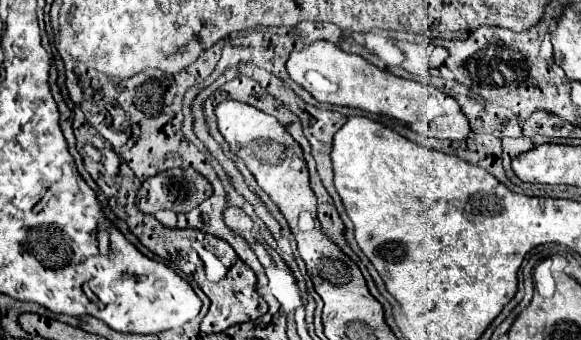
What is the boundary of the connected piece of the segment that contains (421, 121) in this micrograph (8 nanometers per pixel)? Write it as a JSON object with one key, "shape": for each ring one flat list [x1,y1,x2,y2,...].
{"shape":[[316,40,302,50,294,50,286,62,286,70,290,78,304,90,308,90,318,102,360,108,370,114,382,114,404,122,410,130,422,136,460,140,470,134,468,118,462,114,454,98,434,86,420,84,416,80,404,80,386,70,380,70,362,56,342,52,332,42]]}

